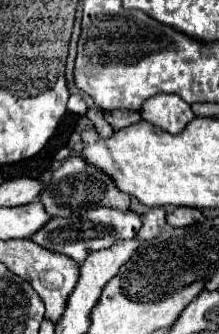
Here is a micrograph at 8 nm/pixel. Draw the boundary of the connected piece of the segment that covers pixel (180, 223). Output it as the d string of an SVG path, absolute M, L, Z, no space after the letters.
M175 207L173 211L167 213L167 225L171 225L171 227L187 227L201 219L203 219L201 211L193 209L193 207Z

